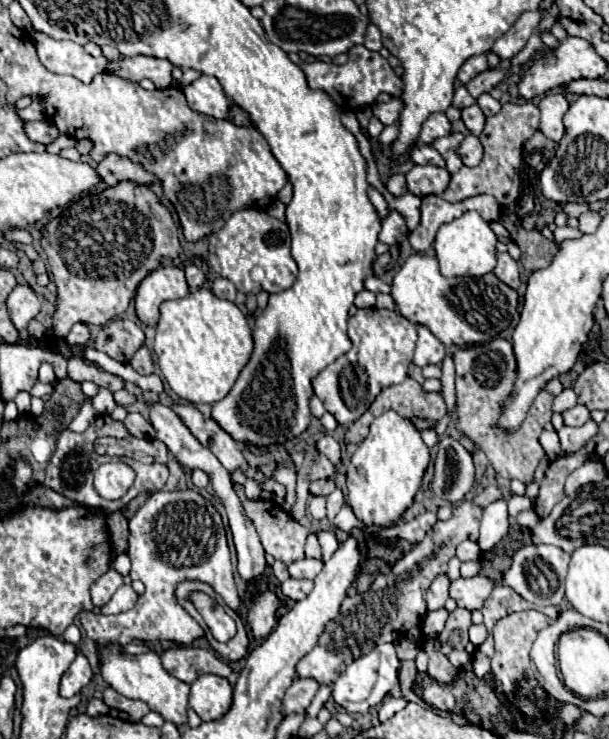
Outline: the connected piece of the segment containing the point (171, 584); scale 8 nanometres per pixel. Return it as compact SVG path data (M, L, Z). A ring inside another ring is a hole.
M194 489L184 491L158 491L130 519L128 557L132 561L130 579L142 579L146 591L138 597L136 605L118 615L96 615L82 611L80 621L88 637L96 643L128 645L132 639L156 641L166 639L178 645L190 645L202 637L204 631L198 621L178 603L176 587L182 581L208 583L230 609L240 607L240 597L234 583L230 551L226 543L226 529L216 507Z

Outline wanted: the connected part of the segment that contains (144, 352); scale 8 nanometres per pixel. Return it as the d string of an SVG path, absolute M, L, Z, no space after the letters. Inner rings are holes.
M142 345L136 355L130 359L130 365L136 373L140 375L150 375L154 371L154 365L152 365L152 357L150 357L150 351L146 345Z

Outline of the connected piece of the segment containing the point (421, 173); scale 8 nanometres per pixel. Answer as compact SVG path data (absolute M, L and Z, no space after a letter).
M414 165L406 175L408 191L422 197L428 193L442 193L448 187L450 173L444 167L420 167Z

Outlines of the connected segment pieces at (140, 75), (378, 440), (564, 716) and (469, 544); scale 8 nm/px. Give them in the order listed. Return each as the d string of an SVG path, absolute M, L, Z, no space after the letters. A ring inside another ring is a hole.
M124 57L120 61L108 61L108 73L114 73L122 79L128 79L132 83L140 83L142 79L152 79L158 89L166 89L170 85L170 71L174 65L170 65L166 59L156 57Z
M386 411L376 417L370 425L368 437L358 445L346 469L348 503L354 515L366 525L394 523L406 511L406 507L410 507L428 461L430 451L410 419L400 417L396 411Z
M564 705L562 707L562 711L558 713L558 717L560 717L560 721L562 723L574 723L574 719L576 717L580 717L582 715L582 711L580 709L576 709L574 705Z
M464 541L464 543L460 543L458 549L456 549L456 557L458 557L460 561L478 559L478 557L480 557L480 549L478 549L478 545L476 545L474 541Z

